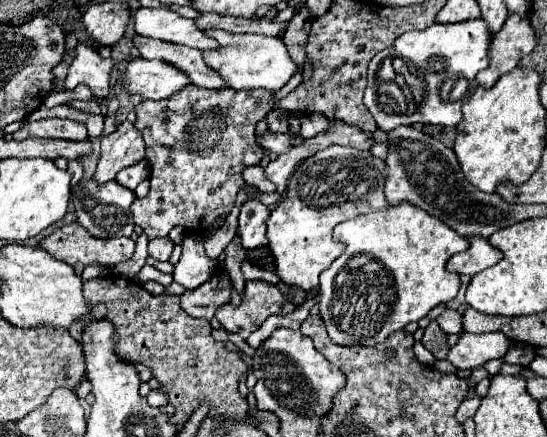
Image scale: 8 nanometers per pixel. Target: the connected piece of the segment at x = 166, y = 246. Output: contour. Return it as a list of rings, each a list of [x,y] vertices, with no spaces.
[[[169,236],[149,240],[149,254],[151,254],[155,260],[169,260],[171,250],[173,250],[173,242],[171,242]]]

